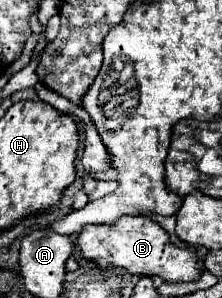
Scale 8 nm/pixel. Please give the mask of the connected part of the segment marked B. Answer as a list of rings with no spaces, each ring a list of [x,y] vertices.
[[[125,216],[121,218],[117,224],[113,226],[85,226],[81,234],[77,234],[77,246],[81,248],[83,258],[95,262],[97,268],[123,268],[129,274],[137,274],[137,276],[161,276],[165,282],[191,282],[197,276],[201,276],[201,272],[205,270],[203,260],[197,254],[197,248],[179,248],[175,244],[171,244],[169,234],[151,218],[147,216]]]

